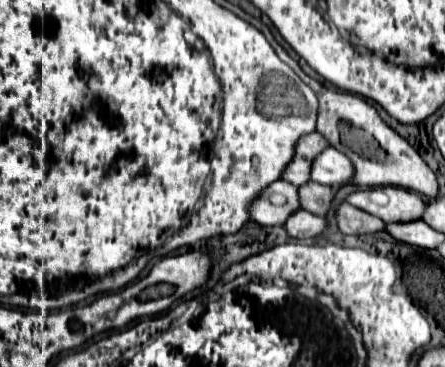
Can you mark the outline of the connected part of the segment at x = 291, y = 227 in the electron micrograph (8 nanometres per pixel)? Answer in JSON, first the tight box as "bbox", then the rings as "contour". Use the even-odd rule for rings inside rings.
{"bbox":[283,210,325,240],"contour":[[[297,210],[293,212],[293,216],[289,216],[289,220],[285,220],[283,228],[291,238],[303,240],[303,238],[313,238],[321,234],[321,230],[325,228],[325,220],[307,210]]]}

